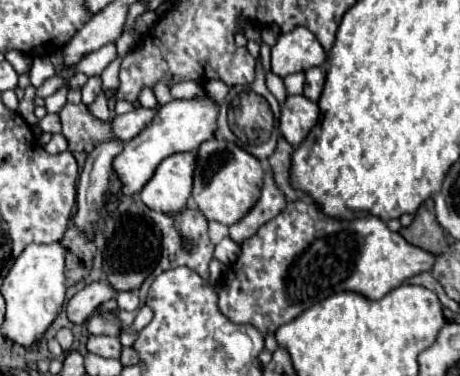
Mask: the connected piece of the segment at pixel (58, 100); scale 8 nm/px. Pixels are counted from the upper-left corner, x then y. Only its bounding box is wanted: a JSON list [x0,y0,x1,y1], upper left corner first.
[46,92,66,112]

